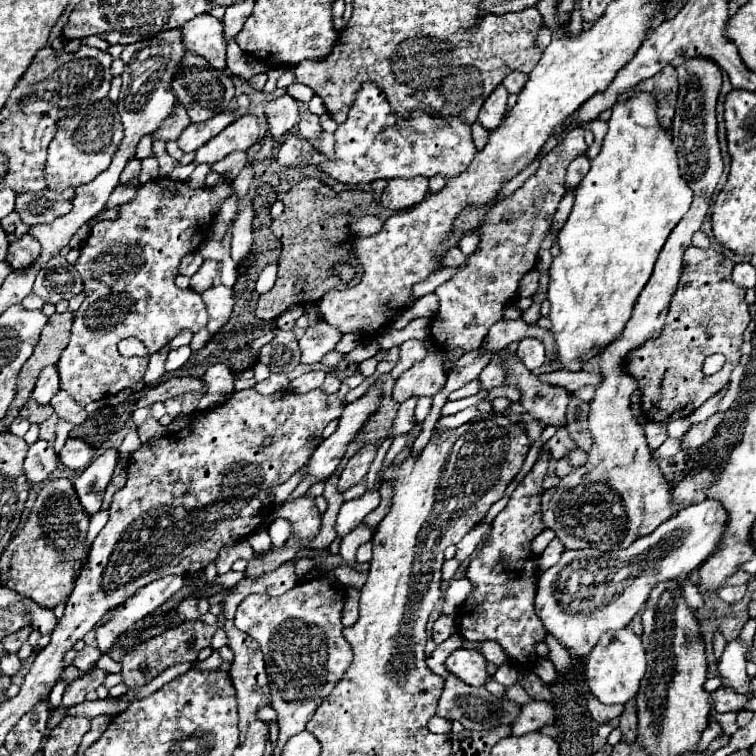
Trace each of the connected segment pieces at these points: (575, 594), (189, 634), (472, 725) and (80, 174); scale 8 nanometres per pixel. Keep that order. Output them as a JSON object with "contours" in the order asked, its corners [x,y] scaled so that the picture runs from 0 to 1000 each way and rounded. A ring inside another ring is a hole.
{"contours":[[[[929,663],[902,673],[897,681],[876,692],[865,705],[841,713],[831,726],[820,729],[746,729],[741,742],[720,755],[712,766],[706,806],[725,837],[738,843],[757,866],[778,866],[794,840],[802,835],[825,832],[847,808],[860,782],[873,769],[886,769],[910,761],[939,729],[947,726],[960,692],[960,676],[950,663]],[[749,750],[759,750],[765,769],[762,779],[751,779],[751,766],[743,763]]],[[[251,821],[251,824],[241,824],[225,835],[217,835],[214,840],[198,843],[193,851],[188,851],[188,856],[177,856],[177,861],[172,861],[172,866],[164,866],[161,872],[161,903],[167,909],[183,909],[183,906],[193,906],[198,903],[204,896],[209,896],[214,888],[220,888],[228,880],[235,877],[251,877],[262,872],[265,858],[278,853],[278,845],[286,835],[286,827],[272,827],[267,821]]],[[[593,893],[590,909],[585,914],[585,922],[582,922],[582,930],[579,930],[579,938],[577,938],[577,946],[595,951],[595,954],[608,954],[614,959],[614,964],[638,967],[638,964],[653,964],[664,956],[675,959],[683,951],[685,940],[688,940],[688,935],[680,933],[677,927],[672,927],[669,922],[656,925],[640,909],[619,909],[603,893]]],[[[135,131],[122,142],[106,147],[101,155],[82,157],[77,163],[77,173],[71,187],[63,194],[63,213],[61,213],[61,242],[69,253],[85,253],[87,247],[106,247],[119,242],[130,229],[146,221],[148,205],[161,187],[164,168],[153,139],[146,131]]]]}

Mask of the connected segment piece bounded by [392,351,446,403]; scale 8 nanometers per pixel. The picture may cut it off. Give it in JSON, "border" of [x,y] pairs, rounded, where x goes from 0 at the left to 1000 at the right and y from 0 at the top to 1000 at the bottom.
{"border":[[[587,464],[566,467],[558,478],[550,478],[540,491],[529,496],[521,509],[521,528],[526,533],[545,522],[577,522],[590,507],[587,496]]]}

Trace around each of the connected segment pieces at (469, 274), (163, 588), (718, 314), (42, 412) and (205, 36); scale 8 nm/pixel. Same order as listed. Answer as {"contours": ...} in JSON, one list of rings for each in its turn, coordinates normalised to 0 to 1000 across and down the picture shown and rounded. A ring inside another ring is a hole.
{"contours":[[[[769,168],[751,175],[742,189],[720,205],[712,226],[677,261],[646,279],[638,295],[635,324],[619,343],[619,351],[574,385],[582,396],[577,417],[582,438],[571,438],[571,446],[587,464],[598,464],[603,459],[611,459],[614,464],[632,462],[648,430],[664,422],[664,409],[680,396],[685,372],[709,351],[717,313],[728,303],[738,269],[749,255],[746,231],[753,217],[765,205],[776,202],[772,176]]],[[[238,761],[214,763],[204,771],[196,771],[193,776],[183,779],[183,784],[175,787],[172,792],[167,792],[161,800],[146,806],[138,813],[138,824],[124,832],[130,858],[135,864],[143,864],[146,856],[151,853],[151,848],[156,845],[156,840],[161,840],[161,835],[175,832],[183,821],[188,821],[190,816],[204,811],[217,795],[222,795],[238,779],[241,779]]],[[[913,324],[905,332],[905,358],[902,358],[897,382],[889,390],[886,409],[884,409],[884,422],[878,427],[876,443],[865,451],[852,454],[849,459],[839,462],[831,470],[831,493],[844,501],[844,509],[847,509],[847,517],[849,517],[849,530],[847,533],[849,533],[852,549],[860,557],[886,560],[886,557],[894,557],[899,552],[907,552],[921,538],[926,538],[937,525],[950,520],[966,504],[966,493],[979,475],[981,440],[992,427],[989,403],[984,398],[987,382],[981,385],[981,380],[968,374],[968,369],[966,369],[968,353],[971,353],[971,348],[960,337],[950,335],[947,329],[942,329],[942,327],[923,329],[923,327]],[[942,467],[955,467],[960,472],[960,480],[947,496],[931,496],[929,493],[929,480]]],[[[37,528],[34,536],[26,541],[26,552],[29,554],[37,554],[40,560],[56,560],[69,546],[71,546],[71,541],[66,536],[50,536],[45,528]]],[[[278,17],[259,20],[241,36],[241,54],[246,67],[267,73],[280,89],[296,94],[299,86],[299,49],[294,46],[294,28]]]]}

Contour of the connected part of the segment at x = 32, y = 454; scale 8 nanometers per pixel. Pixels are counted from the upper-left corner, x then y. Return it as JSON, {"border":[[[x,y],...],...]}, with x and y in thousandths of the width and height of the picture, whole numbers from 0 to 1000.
{"border":[[[48,583],[40,589],[37,602],[32,607],[32,623],[40,642],[58,636],[77,615],[77,602],[66,583]]]}

